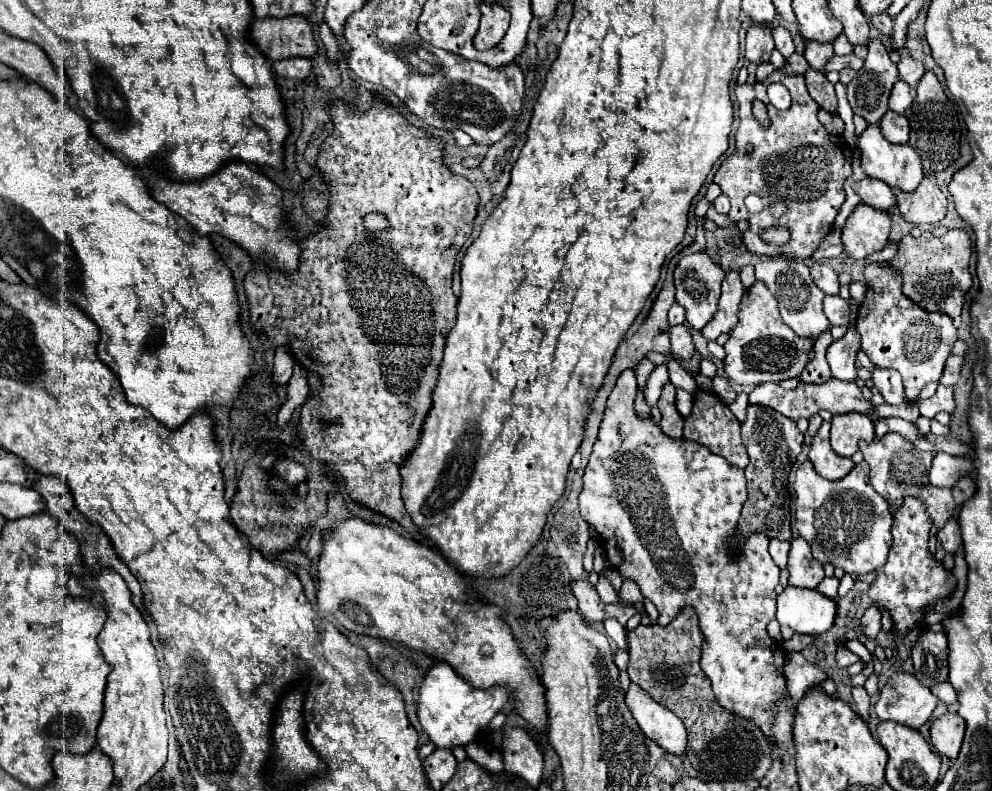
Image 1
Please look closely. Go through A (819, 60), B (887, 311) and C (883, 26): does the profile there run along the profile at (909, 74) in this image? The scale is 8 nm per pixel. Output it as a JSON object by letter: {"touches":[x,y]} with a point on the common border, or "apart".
{"A":"apart","B":"apart","C":"apart"}

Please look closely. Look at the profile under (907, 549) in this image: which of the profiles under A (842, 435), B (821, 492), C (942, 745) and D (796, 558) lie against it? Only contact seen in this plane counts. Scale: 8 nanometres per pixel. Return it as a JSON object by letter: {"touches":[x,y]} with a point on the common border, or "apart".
{"A":"apart","B":{"touches":[891,543]},"C":"apart","D":"apart"}

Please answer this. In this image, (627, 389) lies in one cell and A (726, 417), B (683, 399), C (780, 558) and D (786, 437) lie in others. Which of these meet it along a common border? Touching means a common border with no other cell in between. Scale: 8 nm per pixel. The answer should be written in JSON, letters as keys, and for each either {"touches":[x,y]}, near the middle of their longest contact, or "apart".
{"A":{"touches":[713,452]},"B":"apart","C":{"touches":[771,556]},"D":{"touches":[741,509]}}

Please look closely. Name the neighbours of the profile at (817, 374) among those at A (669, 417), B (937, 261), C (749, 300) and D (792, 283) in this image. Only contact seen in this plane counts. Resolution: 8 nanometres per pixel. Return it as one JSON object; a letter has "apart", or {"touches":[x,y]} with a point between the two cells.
{"A":"apart","B":"apart","C":{"touches":[803,370]},"D":{"touches":[821,333]}}

